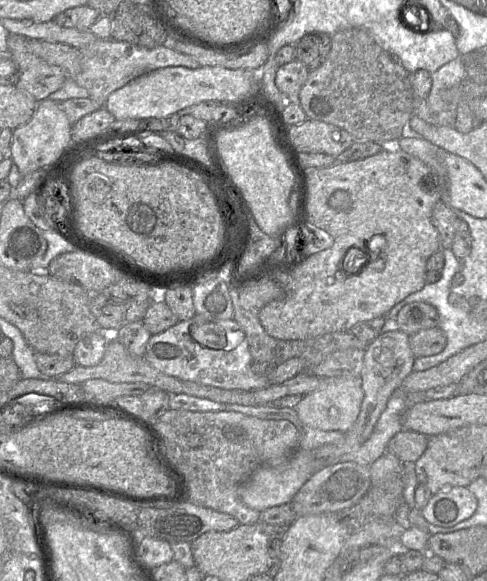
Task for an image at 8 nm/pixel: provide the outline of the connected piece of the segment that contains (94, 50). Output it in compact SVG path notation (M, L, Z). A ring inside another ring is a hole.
M97 39L94 43L84 49L78 49L82 54L82 71L74 81L80 87L85 88L89 98L104 107L109 95L117 89L122 88L133 79L164 67L182 66L197 69L200 64L192 56L182 54L170 46L157 46L146 48L117 40Z

